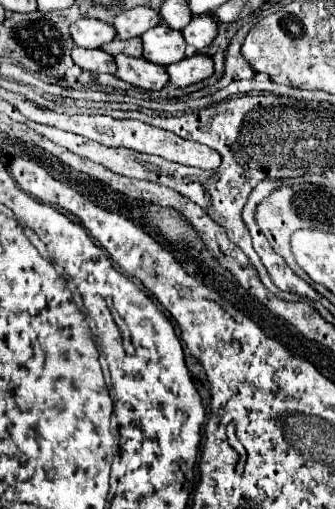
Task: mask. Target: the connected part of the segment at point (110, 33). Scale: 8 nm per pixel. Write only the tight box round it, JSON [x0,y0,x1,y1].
[70,18,116,48]

